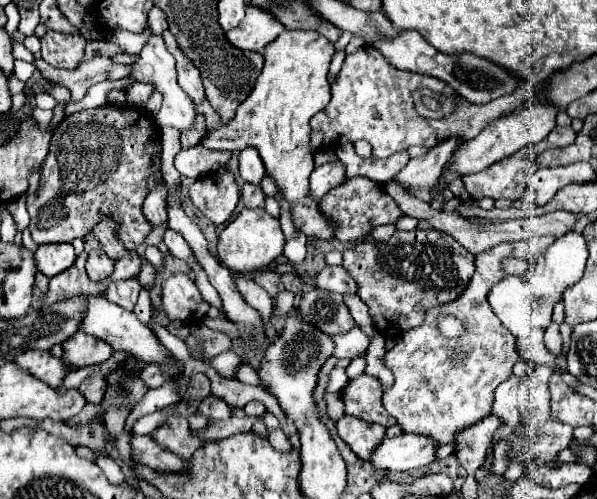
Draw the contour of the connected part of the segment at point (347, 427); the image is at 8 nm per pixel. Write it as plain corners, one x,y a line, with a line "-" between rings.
344,415
342,419
338,419
336,429
338,429
338,435
350,445
350,449
360,459
368,459
372,449
376,449
376,445
380,445
380,441
386,437
384,425
366,423
352,415

